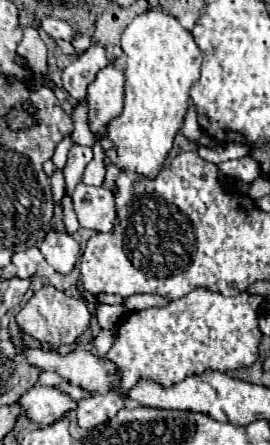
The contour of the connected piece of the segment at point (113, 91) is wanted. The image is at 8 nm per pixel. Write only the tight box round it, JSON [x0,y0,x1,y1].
[87,65,125,133]

